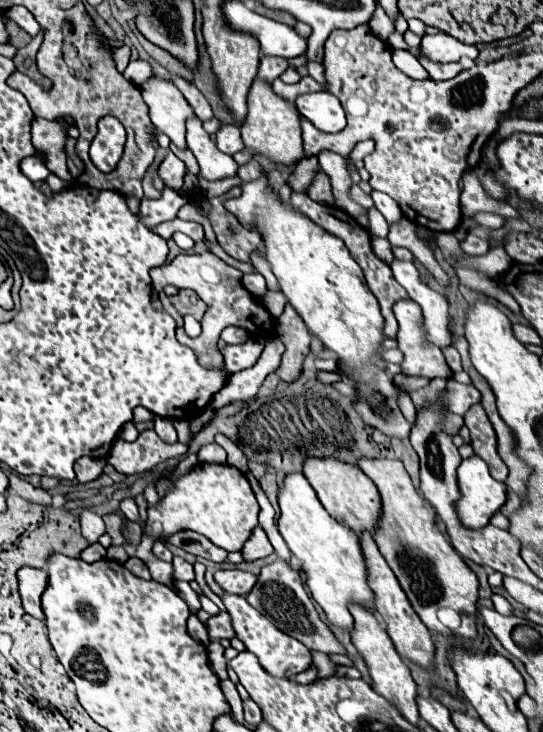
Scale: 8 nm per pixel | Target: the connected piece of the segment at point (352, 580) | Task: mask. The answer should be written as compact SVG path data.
M291 472L283 478L277 500L281 508L281 516L277 520L279 534L287 542L293 556L301 562L301 568L307 572L307 586L315 602L325 610L331 624L351 630L353 616L347 608L349 602L359 602L363 606L373 602L359 538L351 528L341 524L319 504L319 498L311 492L311 484L307 484L307 478L301 472Z

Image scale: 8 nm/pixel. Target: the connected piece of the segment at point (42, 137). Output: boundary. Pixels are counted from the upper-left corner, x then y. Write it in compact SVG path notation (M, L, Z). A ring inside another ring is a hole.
M35 118L31 126L31 136L37 154L43 152L43 156L47 156L49 172L65 182L71 182L73 178L65 164L65 140L67 140L65 126L59 124L57 120Z

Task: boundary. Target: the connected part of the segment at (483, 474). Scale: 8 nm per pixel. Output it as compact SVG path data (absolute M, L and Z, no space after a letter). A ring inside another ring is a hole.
M479 456L467 458L459 466L461 500L459 518L467 528L483 528L495 512L507 502L507 484L497 482Z

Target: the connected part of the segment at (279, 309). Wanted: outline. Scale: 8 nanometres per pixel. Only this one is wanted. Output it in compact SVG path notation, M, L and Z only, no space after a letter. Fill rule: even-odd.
M267 290L267 294L261 300L263 300L263 306L271 312L273 318L279 318L283 314L285 304L287 304L287 298L281 290Z

